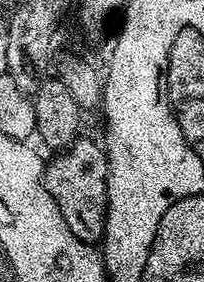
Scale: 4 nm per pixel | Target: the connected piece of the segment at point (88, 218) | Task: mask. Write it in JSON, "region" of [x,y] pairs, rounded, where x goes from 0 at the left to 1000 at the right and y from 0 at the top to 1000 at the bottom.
{"region":[[[392,479],[358,511],[284,532],[255,557],[270,560],[211,589],[211,660],[240,691],[260,691],[299,777],[338,791],[338,819],[358,819],[377,848],[431,862],[500,858],[525,787],[525,550],[510,518]]]}

